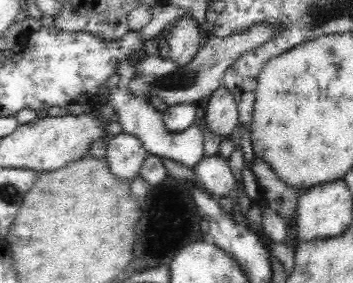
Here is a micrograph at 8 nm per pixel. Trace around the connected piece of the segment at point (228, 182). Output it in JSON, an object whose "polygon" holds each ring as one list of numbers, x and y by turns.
{"polygon":[[220,154,204,156,196,168,193,169,193,172,201,185,210,194,216,194,214,197,217,199,229,196,237,182,229,161]]}

